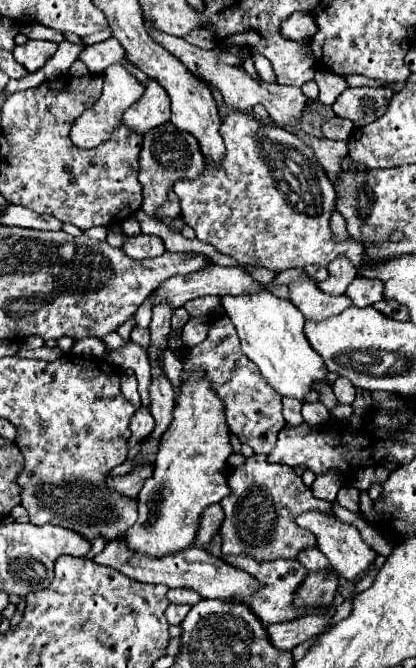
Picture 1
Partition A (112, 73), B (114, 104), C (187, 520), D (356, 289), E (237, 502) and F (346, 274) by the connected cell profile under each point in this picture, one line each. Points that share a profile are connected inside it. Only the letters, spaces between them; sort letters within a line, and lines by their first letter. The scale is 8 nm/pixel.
A B
C
D
E
F

